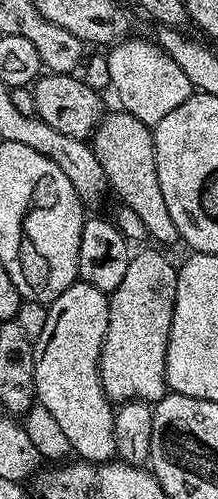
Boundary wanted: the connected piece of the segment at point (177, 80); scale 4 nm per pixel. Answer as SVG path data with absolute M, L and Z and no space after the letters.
M130 37L112 44L108 48L109 81L112 94L117 94L120 110L131 113L131 117L139 117L139 121L155 125L167 117L194 94L195 88L187 81L187 73L163 53L156 42Z

